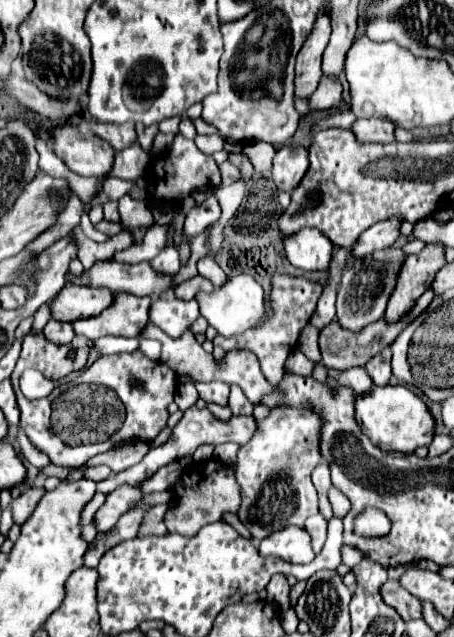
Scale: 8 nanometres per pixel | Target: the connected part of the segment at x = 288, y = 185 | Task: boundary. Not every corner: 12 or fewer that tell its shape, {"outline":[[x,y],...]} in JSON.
{"outline":[[282,146],[274,156],[278,190],[292,192],[309,166],[303,146]]}

